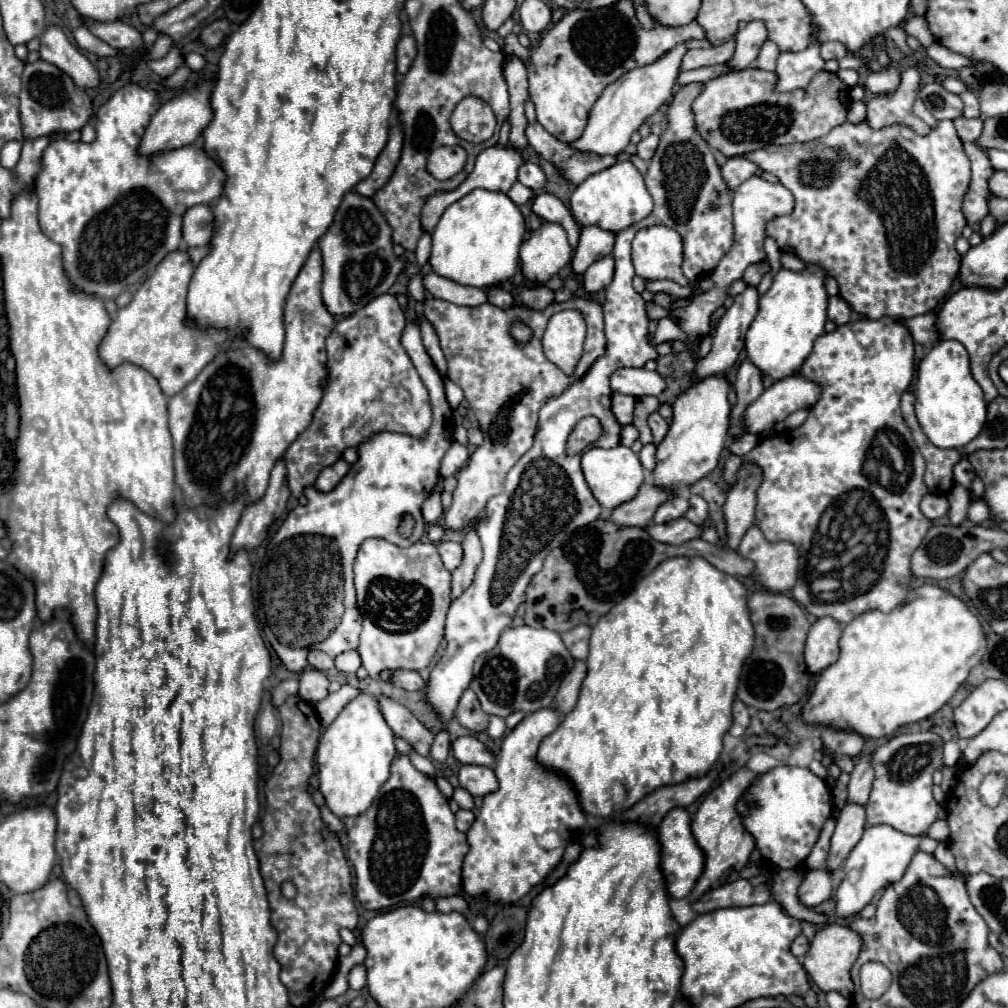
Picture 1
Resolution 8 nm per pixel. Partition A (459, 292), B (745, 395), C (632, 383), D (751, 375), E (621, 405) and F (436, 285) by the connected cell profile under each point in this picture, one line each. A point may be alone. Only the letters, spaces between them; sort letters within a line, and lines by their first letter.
A F
B D
C
E

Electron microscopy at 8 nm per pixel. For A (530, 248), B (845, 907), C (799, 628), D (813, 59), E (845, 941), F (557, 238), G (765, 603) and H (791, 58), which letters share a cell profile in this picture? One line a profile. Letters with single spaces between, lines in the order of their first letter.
A F
B
C G
D H
E

